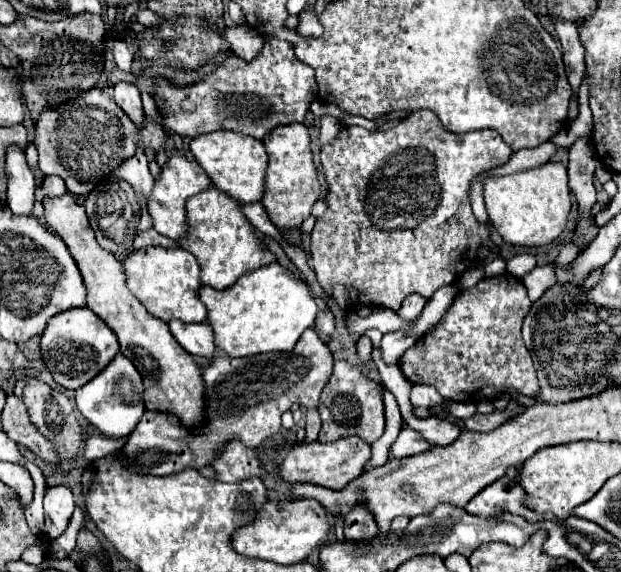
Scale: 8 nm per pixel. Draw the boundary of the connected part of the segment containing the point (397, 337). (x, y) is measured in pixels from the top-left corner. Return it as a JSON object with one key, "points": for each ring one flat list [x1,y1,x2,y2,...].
{"points":[[409,328,409,332,387,332,387,334,383,334,381,352,383,352,385,362,397,364,401,352,411,348,415,342,417,342,417,336,413,336,411,328]]}

